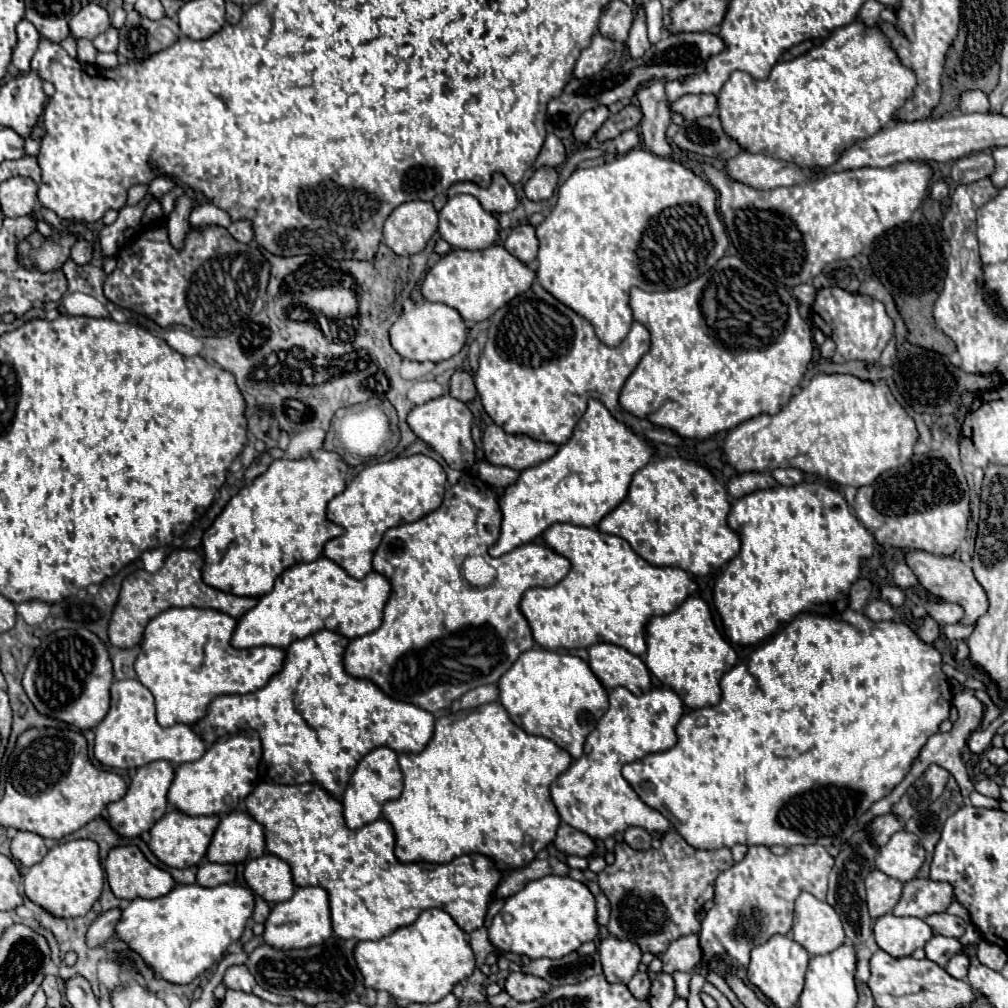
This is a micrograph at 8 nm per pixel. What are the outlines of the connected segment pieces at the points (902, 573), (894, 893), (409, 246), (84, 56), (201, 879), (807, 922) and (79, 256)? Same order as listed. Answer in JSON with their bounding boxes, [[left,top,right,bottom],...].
[[893,561,917,589],[865,871,903,919],[383,201,437,257],[77,39,97,63],[197,861,235,887],[793,893,845,955],[71,239,93,265]]

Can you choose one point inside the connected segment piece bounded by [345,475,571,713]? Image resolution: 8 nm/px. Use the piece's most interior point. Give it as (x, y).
(440, 636)

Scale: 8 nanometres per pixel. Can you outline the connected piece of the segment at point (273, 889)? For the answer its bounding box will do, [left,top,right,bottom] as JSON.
[245,853,295,903]

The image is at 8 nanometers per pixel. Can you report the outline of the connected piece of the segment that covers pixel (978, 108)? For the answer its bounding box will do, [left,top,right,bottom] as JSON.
[959,91,989,113]

